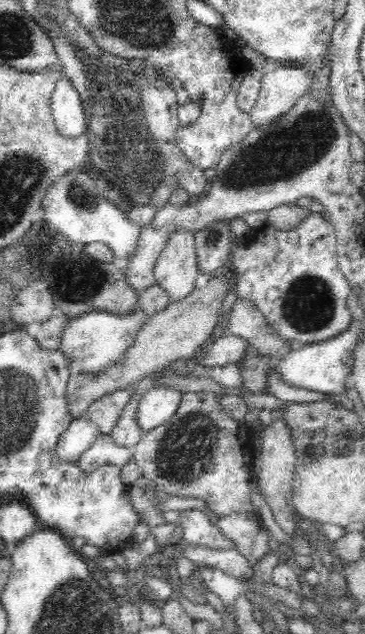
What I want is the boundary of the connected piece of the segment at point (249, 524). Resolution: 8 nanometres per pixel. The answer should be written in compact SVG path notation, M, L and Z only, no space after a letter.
M231 513L221 519L215 517L215 525L221 529L225 539L233 541L233 549L247 559L251 569L263 555L269 553L269 531L255 515Z

